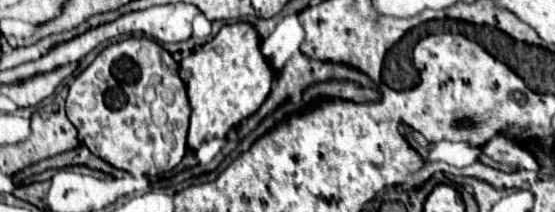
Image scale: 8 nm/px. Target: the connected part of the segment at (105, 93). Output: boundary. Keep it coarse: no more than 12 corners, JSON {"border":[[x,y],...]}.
{"border":[[151,39],[107,47],[67,117],[131,175],[187,153],[179,65]]}

